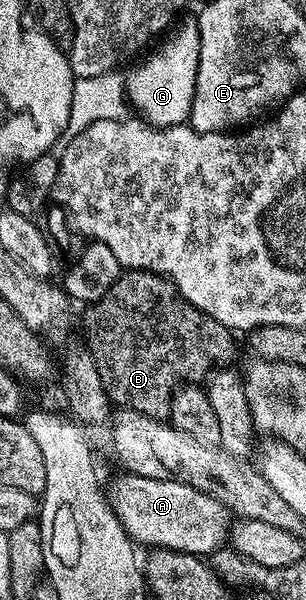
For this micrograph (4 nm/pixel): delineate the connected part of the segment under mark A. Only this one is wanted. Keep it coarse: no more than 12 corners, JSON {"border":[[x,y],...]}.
{"border":[[127,471],[106,496],[137,546],[210,555],[218,499]]}

